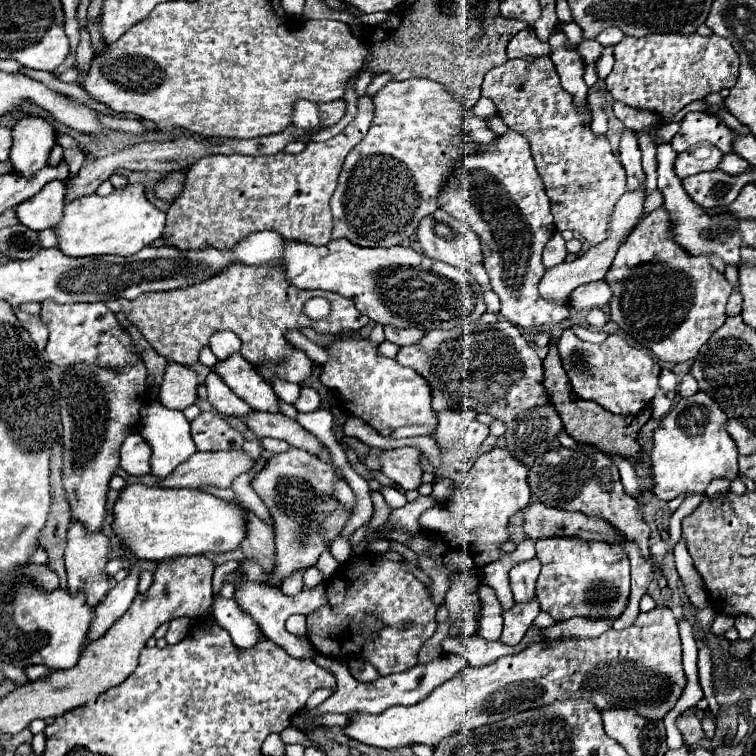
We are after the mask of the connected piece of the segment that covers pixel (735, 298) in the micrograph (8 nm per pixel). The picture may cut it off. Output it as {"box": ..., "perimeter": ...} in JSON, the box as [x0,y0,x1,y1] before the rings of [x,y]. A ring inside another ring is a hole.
{"box":[726,290,742,318],"perimeter":[[[734,290],[734,294],[730,296],[728,304],[726,304],[726,316],[732,318],[732,316],[738,316],[742,312],[742,302],[740,302],[740,294]]]}

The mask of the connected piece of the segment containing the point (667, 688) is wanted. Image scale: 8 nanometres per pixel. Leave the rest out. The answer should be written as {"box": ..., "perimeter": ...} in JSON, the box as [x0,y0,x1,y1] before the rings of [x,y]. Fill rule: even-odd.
{"box":[344,606,686,748],"perimeter":[[[656,606],[650,612],[640,612],[632,626],[624,630],[610,628],[598,638],[560,638],[544,640],[528,646],[526,650],[498,658],[494,664],[474,668],[466,666],[452,680],[436,688],[426,700],[414,706],[392,706],[378,716],[370,714],[352,714],[350,724],[344,728],[346,734],[358,742],[378,746],[378,748],[400,748],[408,744],[428,744],[436,746],[444,736],[460,730],[474,730],[514,714],[536,710],[550,700],[592,700],[598,710],[604,708],[632,708],[648,720],[662,720],[682,696],[686,688],[686,674],[682,668],[682,644],[678,636],[678,624],[670,608]]]}

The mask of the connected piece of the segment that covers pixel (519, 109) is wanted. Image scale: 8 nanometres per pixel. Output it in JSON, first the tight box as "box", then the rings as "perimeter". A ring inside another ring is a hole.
{"box":[482,58,626,246],"perimeter":[[[540,58],[528,64],[526,60],[508,60],[502,66],[492,68],[482,84],[482,96],[490,98],[504,124],[522,134],[530,142],[532,158],[536,162],[536,170],[540,180],[544,182],[546,194],[550,198],[550,210],[554,216],[554,224],[558,230],[572,230],[584,238],[586,244],[596,246],[606,238],[606,222],[616,204],[616,200],[626,192],[626,172],[624,166],[616,160],[610,150],[606,136],[596,136],[590,124],[584,124],[584,112],[574,104],[572,94],[564,92],[560,78],[556,76],[556,66],[552,60]]]}

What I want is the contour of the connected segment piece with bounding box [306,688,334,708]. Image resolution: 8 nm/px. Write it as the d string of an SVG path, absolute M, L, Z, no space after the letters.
M318 688L316 692L312 692L312 696L308 698L308 702L306 702L306 708L314 708L314 706L318 706L318 704L322 704L328 696L332 696L332 688Z

